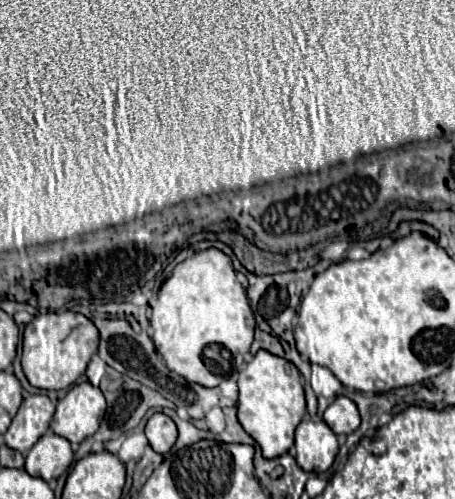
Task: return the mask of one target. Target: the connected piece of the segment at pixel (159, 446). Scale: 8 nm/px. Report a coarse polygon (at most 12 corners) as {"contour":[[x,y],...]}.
{"contour":[[164,413],[146,423],[156,453],[168,453],[178,437],[176,423]]}

